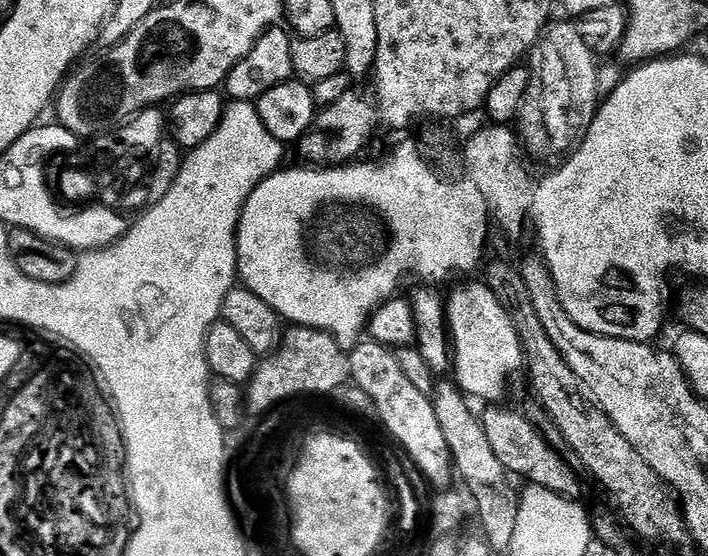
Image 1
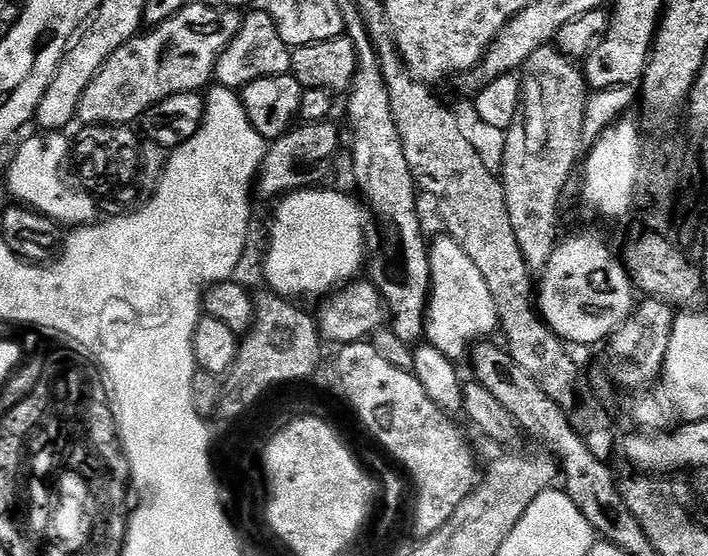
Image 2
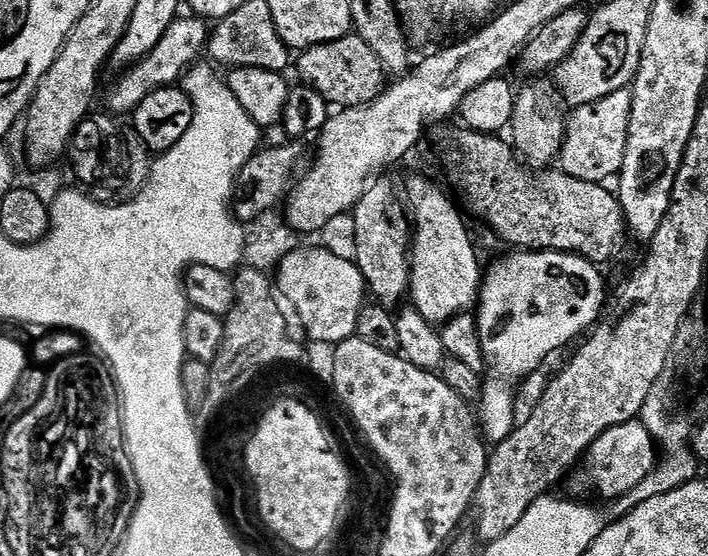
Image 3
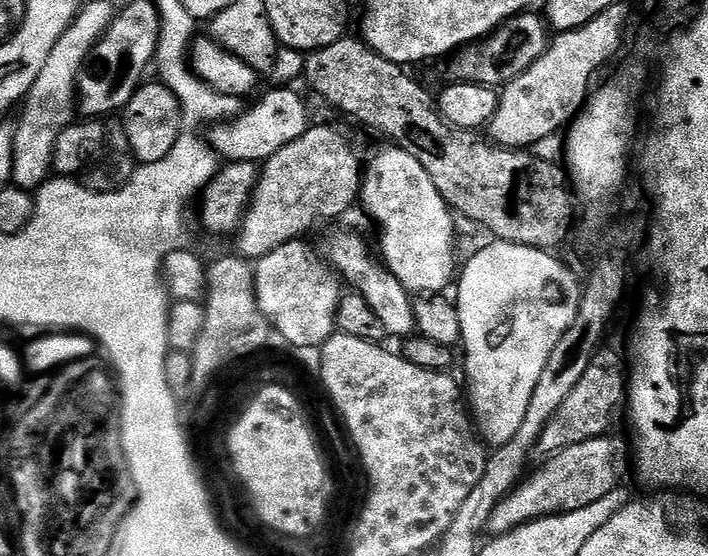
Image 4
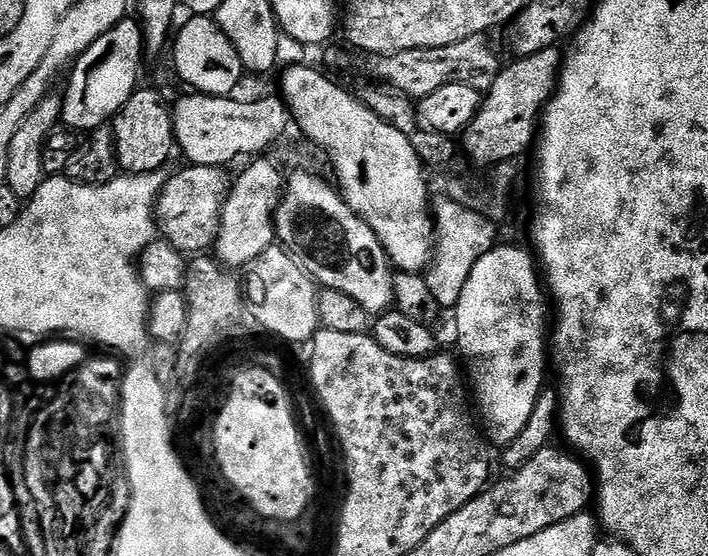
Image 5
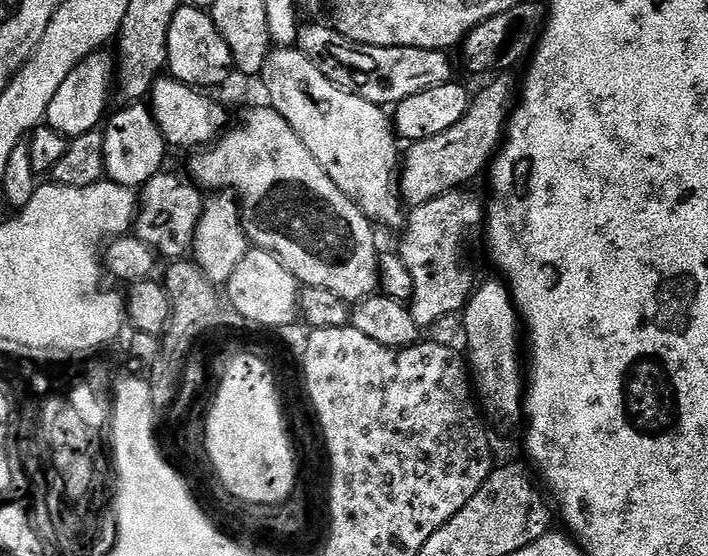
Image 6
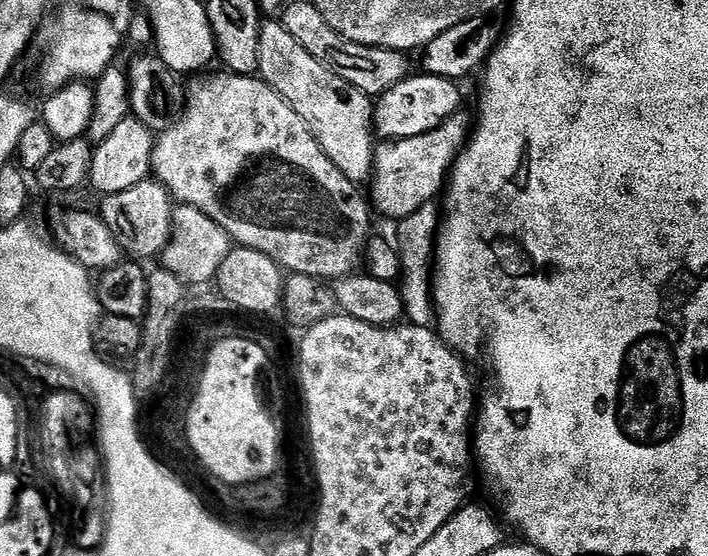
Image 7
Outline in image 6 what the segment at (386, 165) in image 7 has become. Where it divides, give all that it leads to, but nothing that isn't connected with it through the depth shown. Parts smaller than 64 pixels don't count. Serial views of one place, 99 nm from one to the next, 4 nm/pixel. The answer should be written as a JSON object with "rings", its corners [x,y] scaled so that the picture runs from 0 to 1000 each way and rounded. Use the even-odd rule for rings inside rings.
{"rings":[[[706,133],[695,144],[678,167],[668,171],[661,182],[658,205],[636,234],[624,234],[624,241],[613,241],[600,252],[586,254],[582,266],[569,275],[568,300],[562,309],[562,345],[569,365],[576,371],[593,369],[616,358],[621,351],[665,333],[665,324],[678,308],[694,297],[699,279],[712,257],[718,210],[726,192],[726,158],[718,133]]]}

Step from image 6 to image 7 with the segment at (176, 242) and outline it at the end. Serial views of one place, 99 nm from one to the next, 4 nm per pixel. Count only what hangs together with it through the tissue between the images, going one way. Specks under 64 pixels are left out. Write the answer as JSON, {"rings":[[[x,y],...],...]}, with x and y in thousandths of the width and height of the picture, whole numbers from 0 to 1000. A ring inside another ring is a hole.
{"rings":[[[210,320],[172,342],[160,353],[145,354],[147,369],[138,374],[140,388],[150,399],[155,421],[167,435],[171,455],[192,471],[215,468],[230,455],[243,424],[246,362],[242,349],[226,333],[225,324]]]}

